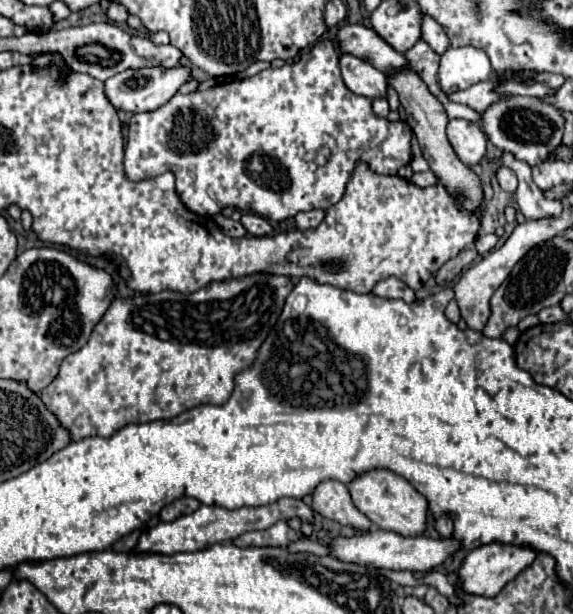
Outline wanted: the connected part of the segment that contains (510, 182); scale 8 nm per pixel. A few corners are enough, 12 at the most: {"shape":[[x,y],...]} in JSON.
{"shape":[[508,166],[496,170],[498,184],[506,192],[518,188],[518,178]]}

